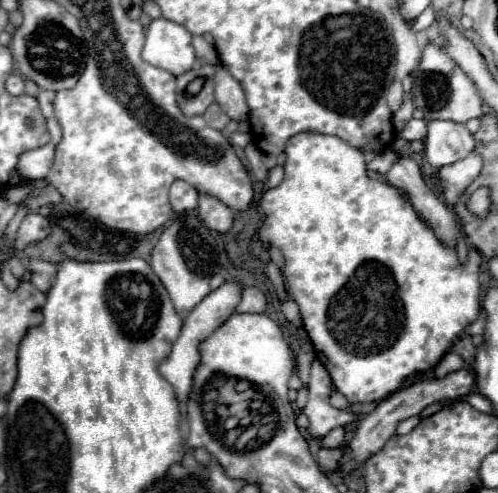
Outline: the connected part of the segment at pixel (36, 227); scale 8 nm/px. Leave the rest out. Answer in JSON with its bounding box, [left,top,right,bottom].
[14,215,50,251]

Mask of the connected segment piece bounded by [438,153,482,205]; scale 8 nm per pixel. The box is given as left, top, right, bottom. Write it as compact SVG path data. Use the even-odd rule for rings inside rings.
M470 153L468 157L440 169L438 175L448 205L454 205L460 199L460 193L478 177L480 169L482 169L482 157L478 153Z

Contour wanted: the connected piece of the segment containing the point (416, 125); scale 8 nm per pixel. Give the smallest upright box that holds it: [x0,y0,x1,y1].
[398,119,428,141]

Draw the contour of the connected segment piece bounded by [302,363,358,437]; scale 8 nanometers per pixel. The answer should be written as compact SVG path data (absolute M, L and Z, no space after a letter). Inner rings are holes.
M320 363L310 373L308 389L310 389L308 403L306 403L306 407L302 411L310 419L308 433L312 437L324 437L328 431L332 431L336 427L350 425L350 423L354 423L358 419L356 413L352 413L352 411L340 411L340 409L336 409L336 407L330 405L330 395L336 389L330 383L328 371Z

